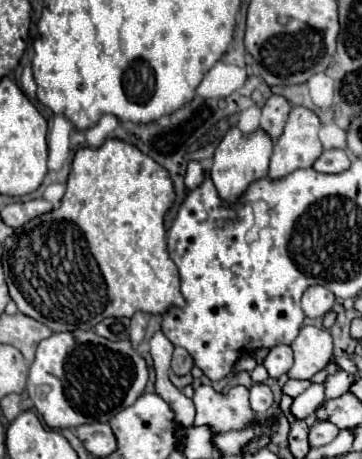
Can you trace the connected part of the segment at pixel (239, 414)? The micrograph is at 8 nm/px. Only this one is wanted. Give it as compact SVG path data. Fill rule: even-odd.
M201 386L193 396L195 404L195 426L211 426L211 430L231 432L243 430L247 426L263 426L265 422L273 424L275 418L257 416L249 406L249 390L245 386L233 386L227 394L219 394L209 386Z

